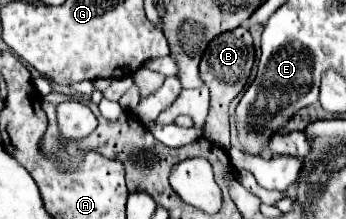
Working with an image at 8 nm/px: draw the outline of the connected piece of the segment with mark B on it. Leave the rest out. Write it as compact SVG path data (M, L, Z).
M244 25L214 37L214 41L210 41L210 45L206 47L206 53L202 55L200 77L210 87L210 113L206 119L204 137L222 149L230 149L230 121L228 121L230 103L248 83L252 65L254 65L254 45L252 35Z

